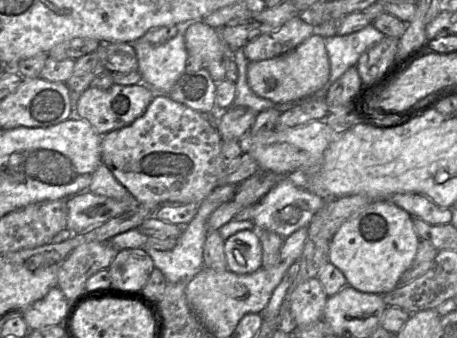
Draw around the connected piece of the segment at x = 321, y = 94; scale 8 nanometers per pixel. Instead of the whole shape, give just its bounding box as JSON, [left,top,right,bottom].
[307,24,386,98]

